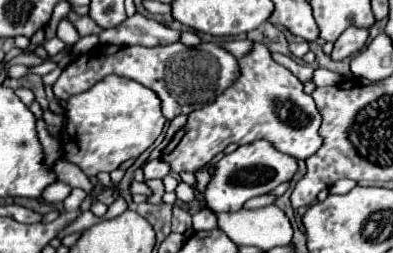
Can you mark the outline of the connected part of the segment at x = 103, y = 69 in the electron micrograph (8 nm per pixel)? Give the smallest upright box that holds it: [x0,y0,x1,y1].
[53,42,239,120]

